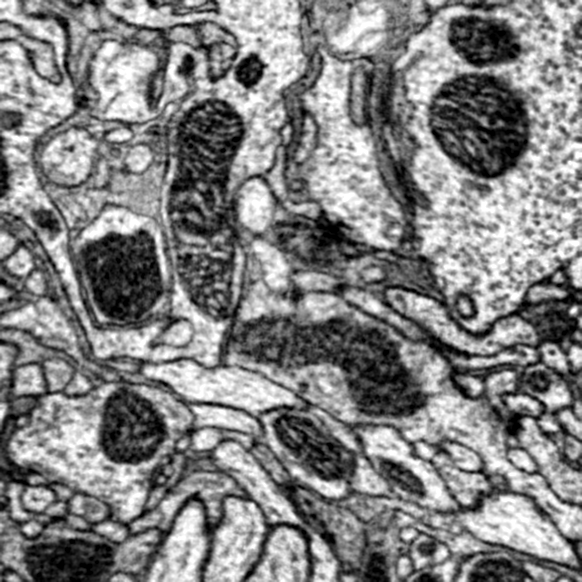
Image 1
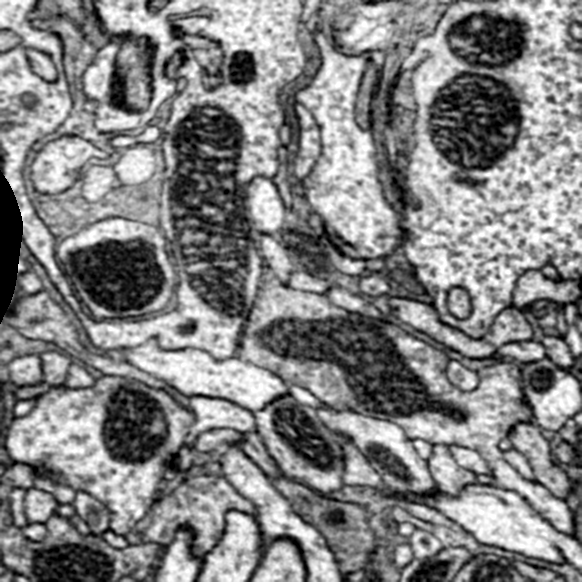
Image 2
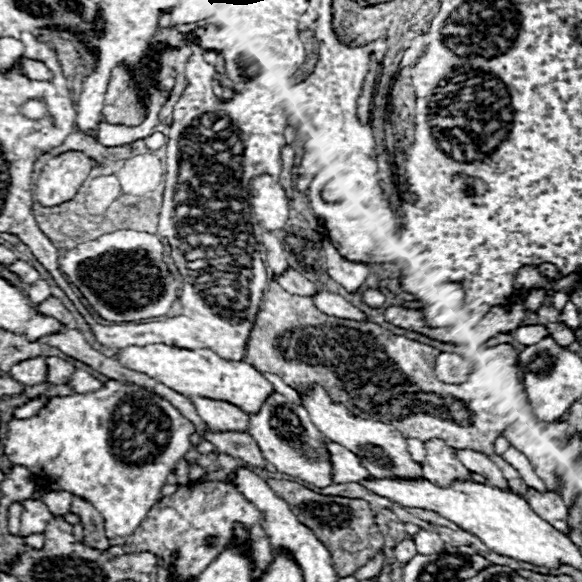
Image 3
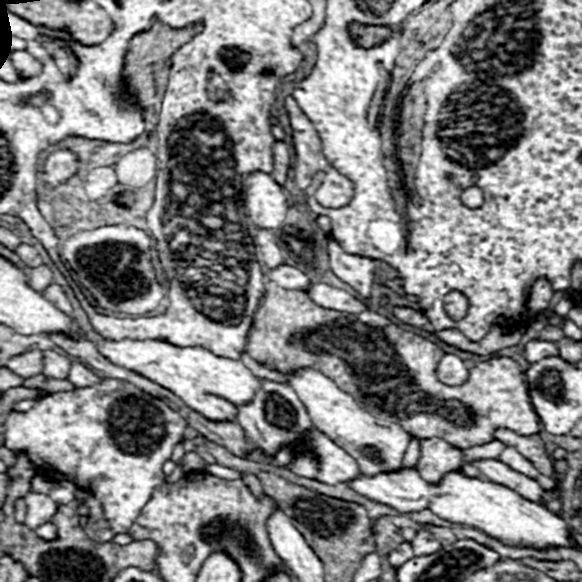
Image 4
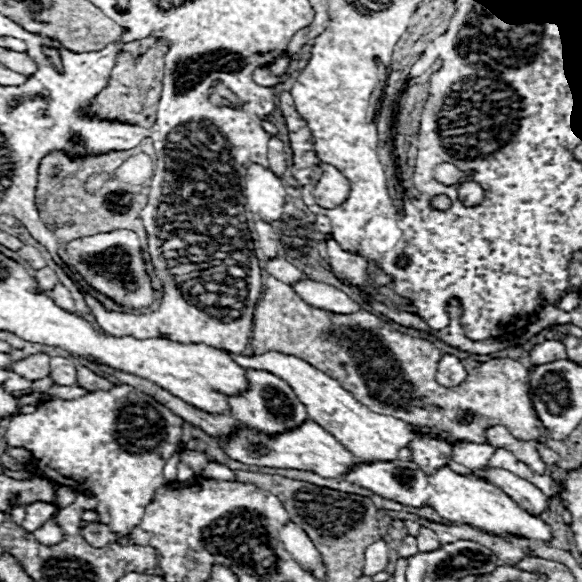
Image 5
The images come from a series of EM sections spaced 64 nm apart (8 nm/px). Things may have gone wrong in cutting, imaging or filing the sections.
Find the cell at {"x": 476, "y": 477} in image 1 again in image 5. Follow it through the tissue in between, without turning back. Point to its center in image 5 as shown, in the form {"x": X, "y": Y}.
{"x": 430, "y": 453}

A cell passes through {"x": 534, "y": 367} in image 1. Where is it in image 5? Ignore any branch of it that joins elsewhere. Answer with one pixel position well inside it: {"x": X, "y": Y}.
{"x": 562, "y": 392}

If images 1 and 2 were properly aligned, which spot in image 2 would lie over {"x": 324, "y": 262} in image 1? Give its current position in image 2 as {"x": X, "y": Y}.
{"x": 326, "y": 271}

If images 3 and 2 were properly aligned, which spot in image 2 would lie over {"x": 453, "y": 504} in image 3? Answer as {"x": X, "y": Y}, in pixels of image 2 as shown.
{"x": 450, "y": 502}

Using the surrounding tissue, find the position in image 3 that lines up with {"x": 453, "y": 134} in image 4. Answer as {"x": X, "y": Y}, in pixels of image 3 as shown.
{"x": 445, "y": 123}

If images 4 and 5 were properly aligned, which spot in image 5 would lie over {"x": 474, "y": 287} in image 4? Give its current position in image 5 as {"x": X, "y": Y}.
{"x": 474, "y": 286}

